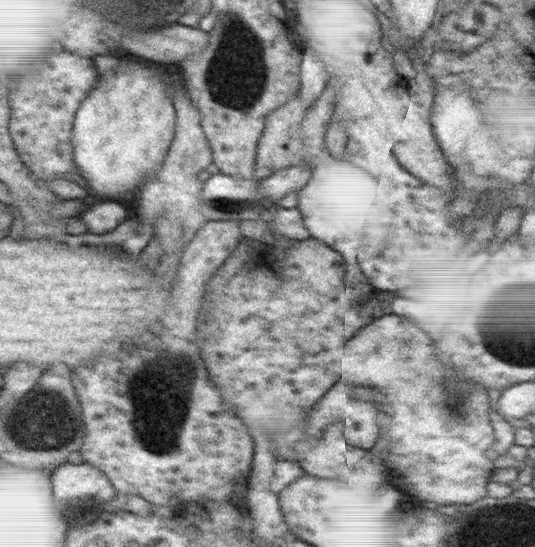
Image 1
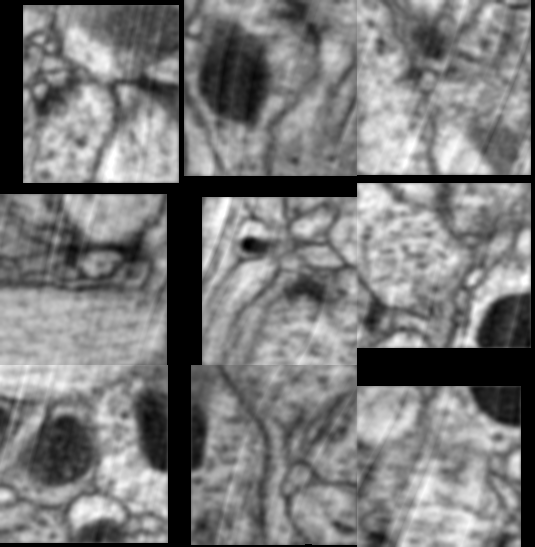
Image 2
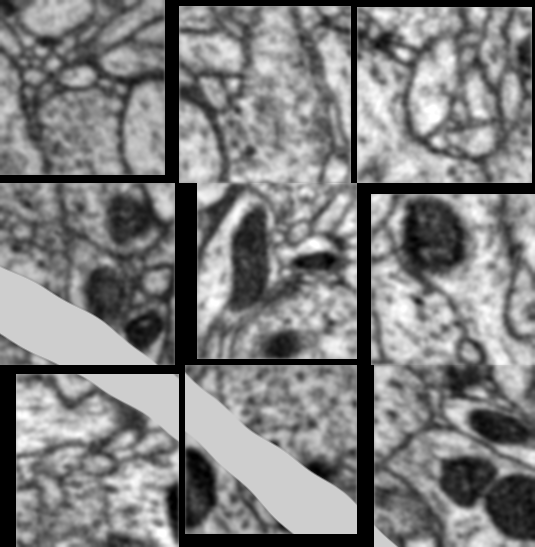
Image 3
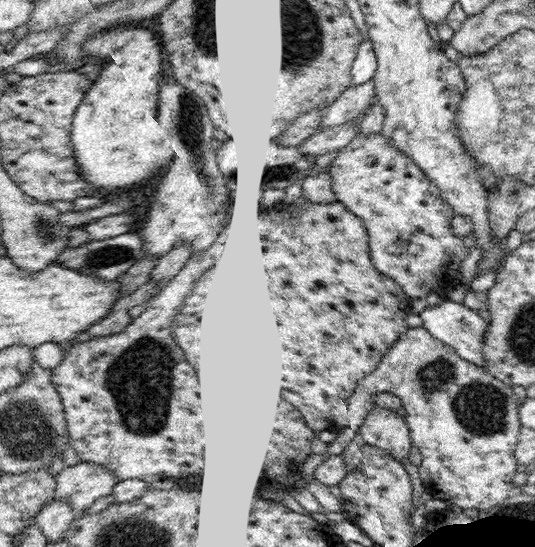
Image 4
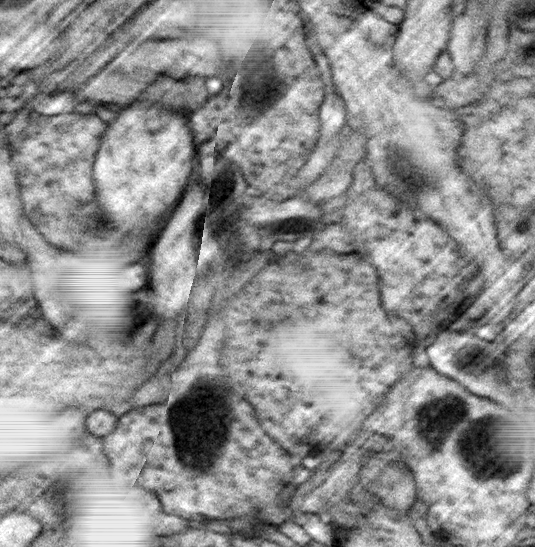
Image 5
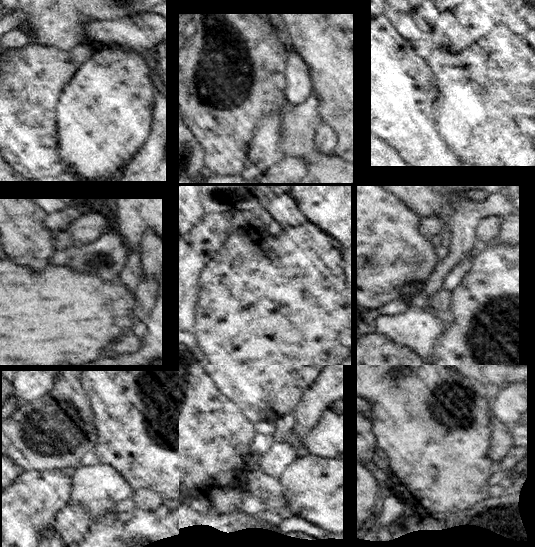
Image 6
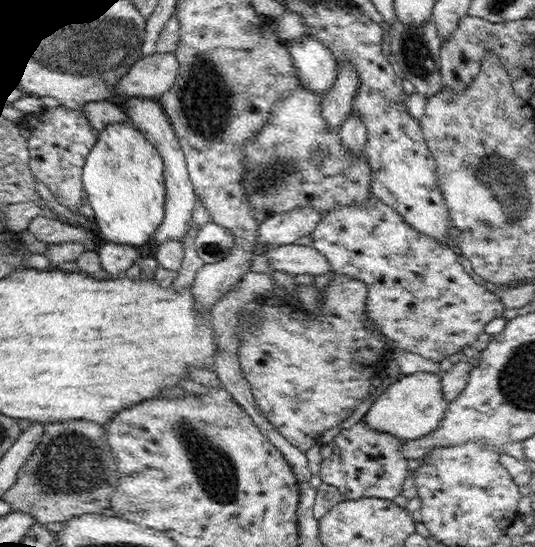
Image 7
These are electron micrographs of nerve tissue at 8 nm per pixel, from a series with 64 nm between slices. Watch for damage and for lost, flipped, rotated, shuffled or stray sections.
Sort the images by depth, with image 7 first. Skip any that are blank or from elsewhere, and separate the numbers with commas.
7, 2, 1, 6, 4, 5, 3

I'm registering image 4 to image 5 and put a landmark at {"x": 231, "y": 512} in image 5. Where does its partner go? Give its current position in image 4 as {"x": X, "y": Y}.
{"x": 186, "y": 466}

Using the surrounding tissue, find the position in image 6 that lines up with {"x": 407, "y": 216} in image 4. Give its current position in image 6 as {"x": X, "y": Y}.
{"x": 371, "y": 229}

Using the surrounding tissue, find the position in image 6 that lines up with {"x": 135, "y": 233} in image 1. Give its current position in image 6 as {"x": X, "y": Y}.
{"x": 119, "y": 243}

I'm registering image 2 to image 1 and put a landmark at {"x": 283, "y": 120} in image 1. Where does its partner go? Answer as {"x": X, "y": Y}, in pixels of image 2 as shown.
{"x": 293, "y": 127}

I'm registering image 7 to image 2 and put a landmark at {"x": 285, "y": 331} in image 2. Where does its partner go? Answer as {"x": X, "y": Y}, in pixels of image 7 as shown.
{"x": 259, "y": 339}

